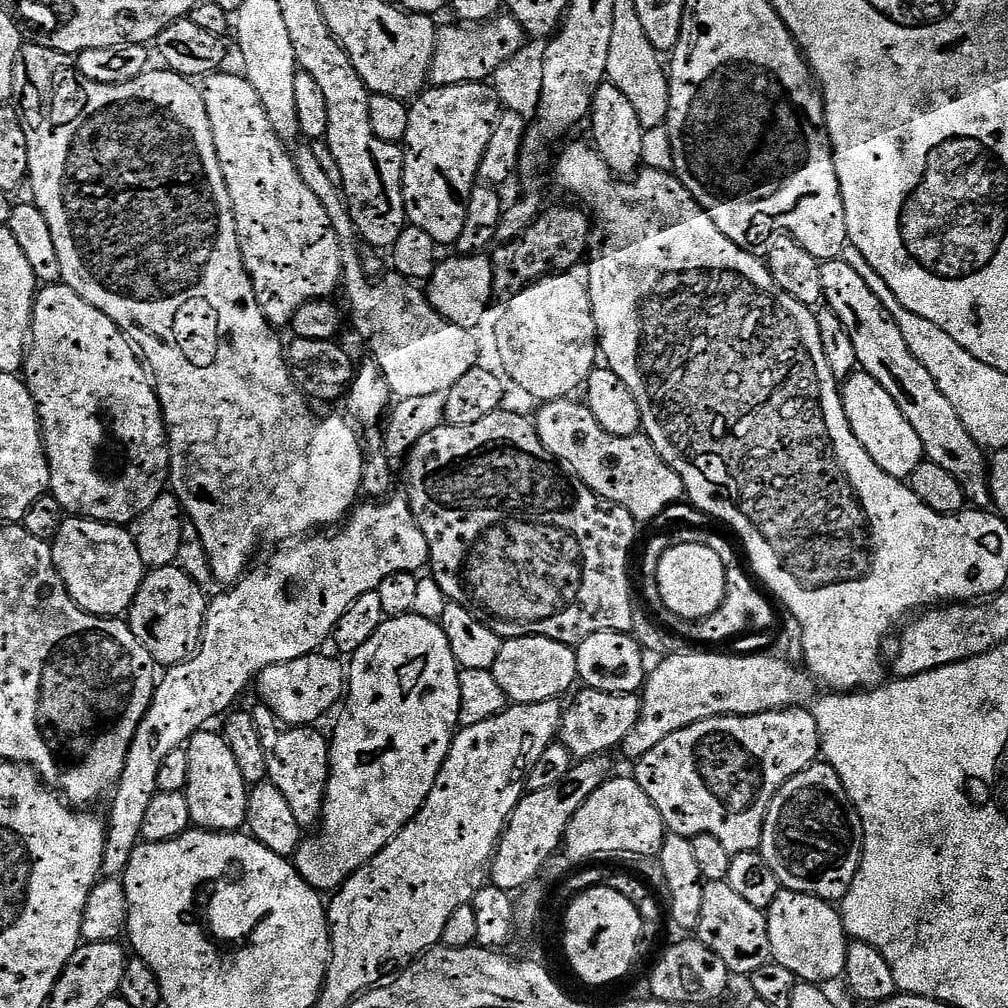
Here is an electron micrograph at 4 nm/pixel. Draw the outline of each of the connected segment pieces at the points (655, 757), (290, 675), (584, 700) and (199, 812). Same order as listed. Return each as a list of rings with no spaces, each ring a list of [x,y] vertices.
[[[790,707],[783,708],[778,712],[763,712],[753,716],[719,716],[702,722],[694,722],[694,726],[686,726],[682,730],[670,734],[670,738],[662,738],[662,742],[658,742],[658,746],[654,746],[654,750],[650,750],[645,756],[641,756],[639,760],[635,761],[634,768],[636,768],[636,772],[634,772],[634,778],[638,782],[638,786],[642,786],[642,790],[646,790],[646,798],[650,798],[650,802],[654,802],[665,829],[671,835],[689,838],[710,835],[711,838],[716,838],[718,842],[722,842],[722,846],[731,854],[754,852],[759,849],[762,842],[766,814],[770,810],[778,790],[782,790],[782,786],[790,778],[794,778],[811,764],[817,763],[820,755],[818,723],[812,717],[811,711],[805,710],[803,707]]]
[[[313,654],[303,656],[297,661],[290,661],[282,665],[272,665],[264,669],[254,683],[254,691],[260,695],[259,703],[270,709],[280,721],[294,728],[306,728],[319,725],[319,720],[346,696],[346,668],[339,664],[332,656]]]
[[[584,688],[575,693],[576,701],[570,703],[564,709],[564,721],[560,723],[559,743],[564,744],[566,750],[577,761],[590,760],[595,756],[603,756],[611,753],[611,748],[619,749],[624,743],[624,739],[635,730],[635,726],[640,721],[640,701],[639,695],[633,694],[623,696],[622,694],[606,694],[602,690]]]
[[[201,730],[192,735],[186,747],[190,758],[190,778],[186,795],[190,818],[197,829],[206,832],[238,832],[248,818],[250,785],[242,778],[238,762],[219,731]]]

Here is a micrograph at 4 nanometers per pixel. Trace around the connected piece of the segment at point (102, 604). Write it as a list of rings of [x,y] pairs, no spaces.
[[[68,518],[58,530],[55,540],[51,541],[52,557],[54,558],[54,566],[58,570],[58,574],[62,578],[62,582],[66,586],[66,590],[70,594],[70,598],[74,598],[74,602],[83,612],[89,612],[91,616],[103,616],[105,618],[120,618],[131,608],[134,598],[138,594],[138,590],[142,586],[146,575],[146,569],[142,558],[138,554],[138,546],[136,545],[136,537],[127,527],[119,524],[103,524],[100,520],[85,520],[83,518]]]

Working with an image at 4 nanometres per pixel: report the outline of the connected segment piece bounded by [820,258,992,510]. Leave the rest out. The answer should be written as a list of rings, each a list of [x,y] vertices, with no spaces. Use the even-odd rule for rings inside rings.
[[[841,258],[825,260],[821,263],[823,303],[828,310],[838,316],[842,326],[849,332],[859,367],[863,371],[869,372],[878,382],[878,386],[884,387],[886,394],[890,394],[890,398],[894,398],[894,402],[898,402],[898,410],[902,410],[902,414],[906,414],[906,422],[910,422],[910,426],[914,426],[914,430],[922,442],[925,457],[958,480],[958,485],[964,491],[969,505],[980,510],[987,509],[992,504],[992,486],[990,464],[986,459],[985,449],[976,444],[974,438],[970,438],[964,420],[958,418],[958,410],[954,410],[954,406],[950,406],[950,401],[946,399],[946,394],[942,394],[942,390],[938,390],[938,382],[934,382],[934,378],[930,378],[926,366],[922,366],[922,362],[918,362],[918,358],[914,358],[914,354],[910,354],[910,346],[906,346],[906,342],[902,339],[902,330],[898,330],[898,326],[894,326],[893,313],[884,309],[883,302],[876,297],[875,290],[864,281],[863,274],[846,261],[847,259]]]

